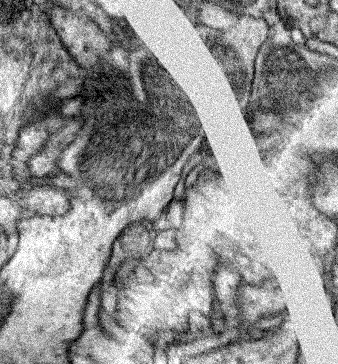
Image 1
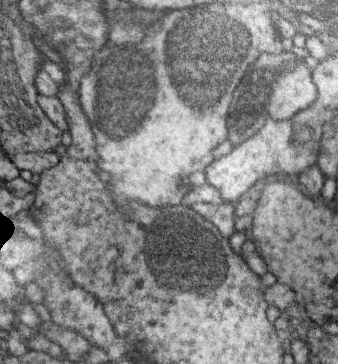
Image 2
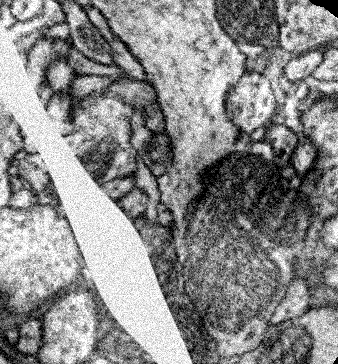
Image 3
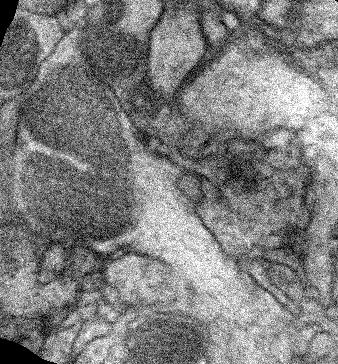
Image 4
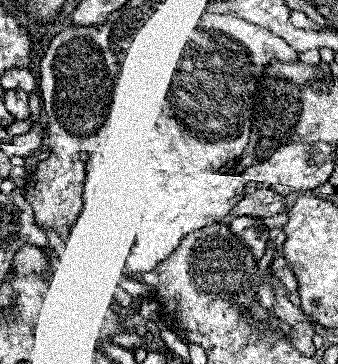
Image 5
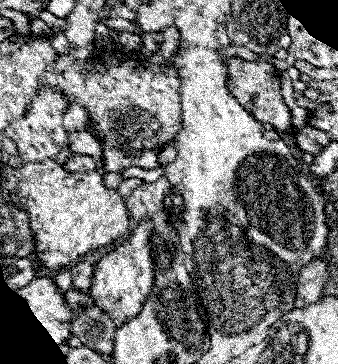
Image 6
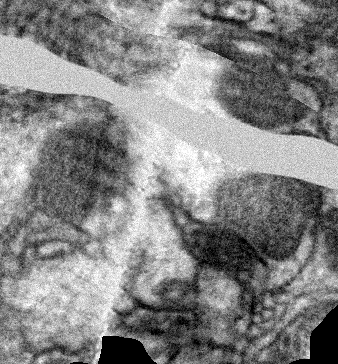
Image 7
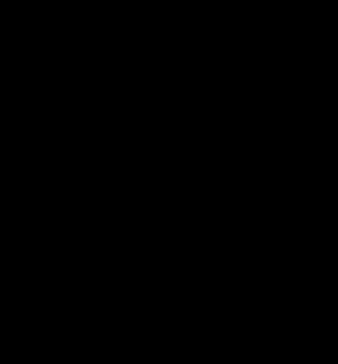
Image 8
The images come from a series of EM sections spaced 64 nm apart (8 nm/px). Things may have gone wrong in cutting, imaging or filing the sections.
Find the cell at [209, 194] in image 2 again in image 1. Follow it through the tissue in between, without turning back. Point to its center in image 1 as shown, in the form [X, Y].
[289, 77]

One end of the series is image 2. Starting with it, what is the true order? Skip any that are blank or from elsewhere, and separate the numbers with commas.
2, 7, 5, 6, 4, 3, 1

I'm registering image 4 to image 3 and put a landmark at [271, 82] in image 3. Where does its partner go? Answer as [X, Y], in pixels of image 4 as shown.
[115, 302]

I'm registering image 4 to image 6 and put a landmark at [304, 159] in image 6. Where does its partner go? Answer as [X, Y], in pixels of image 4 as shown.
[71, 251]

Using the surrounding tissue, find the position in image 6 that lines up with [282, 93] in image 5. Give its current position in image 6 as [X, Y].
[189, 327]

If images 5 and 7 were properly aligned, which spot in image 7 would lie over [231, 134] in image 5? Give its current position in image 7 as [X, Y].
[216, 211]

